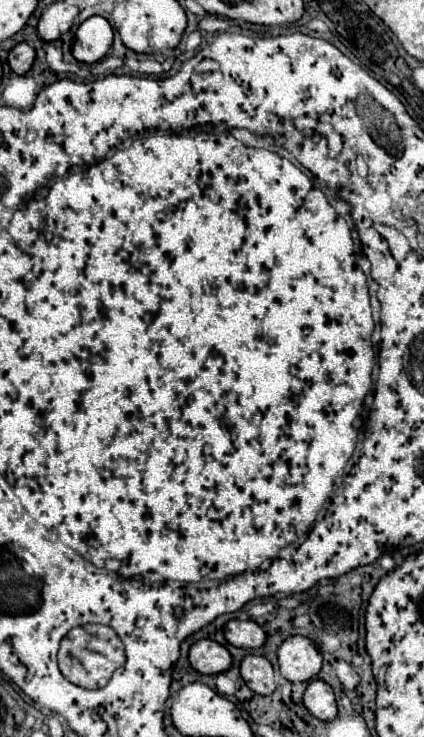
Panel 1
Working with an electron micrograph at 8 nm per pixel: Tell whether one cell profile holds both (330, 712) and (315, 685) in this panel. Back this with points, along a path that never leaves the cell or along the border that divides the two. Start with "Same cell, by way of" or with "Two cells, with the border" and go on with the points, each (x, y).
Same cell, by way of (321, 698)

